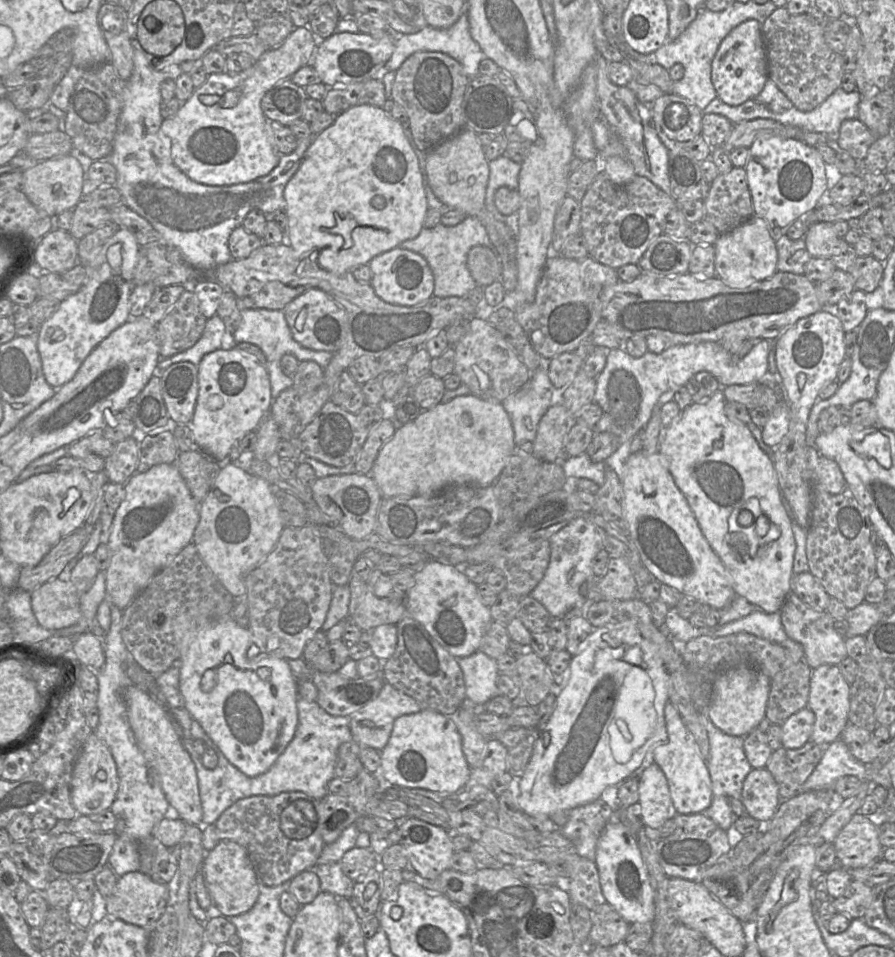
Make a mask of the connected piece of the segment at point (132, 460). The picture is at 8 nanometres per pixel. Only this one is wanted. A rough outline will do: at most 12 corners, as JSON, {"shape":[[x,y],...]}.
{"shape":[[138,437],[115,446],[103,471],[125,485],[137,472]]}

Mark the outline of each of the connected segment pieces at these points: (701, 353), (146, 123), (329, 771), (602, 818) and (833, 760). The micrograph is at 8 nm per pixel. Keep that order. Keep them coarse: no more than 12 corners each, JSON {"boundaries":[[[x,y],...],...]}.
{"boundaries":[[[770,341],[740,359],[716,342],[639,358],[608,351],[595,432],[620,444],[701,371],[722,387],[757,383]],[[134,50],[108,160],[122,203],[189,265],[233,259],[252,209],[284,209],[312,139],[250,182],[211,186],[174,164],[160,71]],[[300,694],[293,739],[248,777],[220,749],[217,766],[183,740],[197,773],[201,825],[243,798],[299,791],[321,801],[350,717]],[[599,798],[569,811],[561,831],[594,861],[612,810]],[[839,738],[798,793],[833,788],[843,776],[867,779],[868,766]]]}

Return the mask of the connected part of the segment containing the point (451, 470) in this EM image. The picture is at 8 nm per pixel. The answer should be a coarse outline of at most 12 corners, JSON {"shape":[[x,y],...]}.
{"shape":[[457,396],[401,425],[382,497],[487,487],[517,445],[501,402]]}

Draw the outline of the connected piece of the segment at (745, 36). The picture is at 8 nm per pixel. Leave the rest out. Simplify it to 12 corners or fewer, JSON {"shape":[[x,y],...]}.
{"shape":[[749,19],[722,40],[711,80],[738,106],[767,81],[761,24]]}

